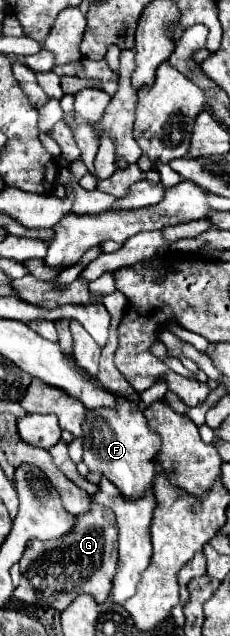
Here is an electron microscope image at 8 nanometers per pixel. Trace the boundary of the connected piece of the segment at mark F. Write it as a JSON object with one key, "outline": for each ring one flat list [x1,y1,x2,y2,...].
{"outline":[[117,398,117,410,89,410,83,430,83,462,91,472,99,472,109,478,127,500,139,500,149,488,153,488,153,480,157,474,153,456,155,452,159,452,161,440,155,432,149,430,145,416,135,404,127,402,125,398]]}

